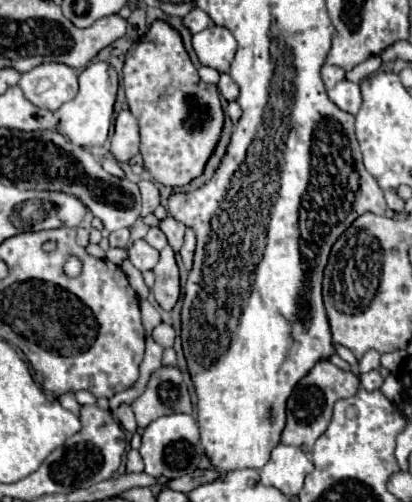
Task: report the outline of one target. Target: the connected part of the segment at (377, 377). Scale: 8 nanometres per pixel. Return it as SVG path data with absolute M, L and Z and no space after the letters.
M369 371L369 373L363 373L361 375L361 387L367 389L367 391L375 391L383 385L383 377L379 371Z

